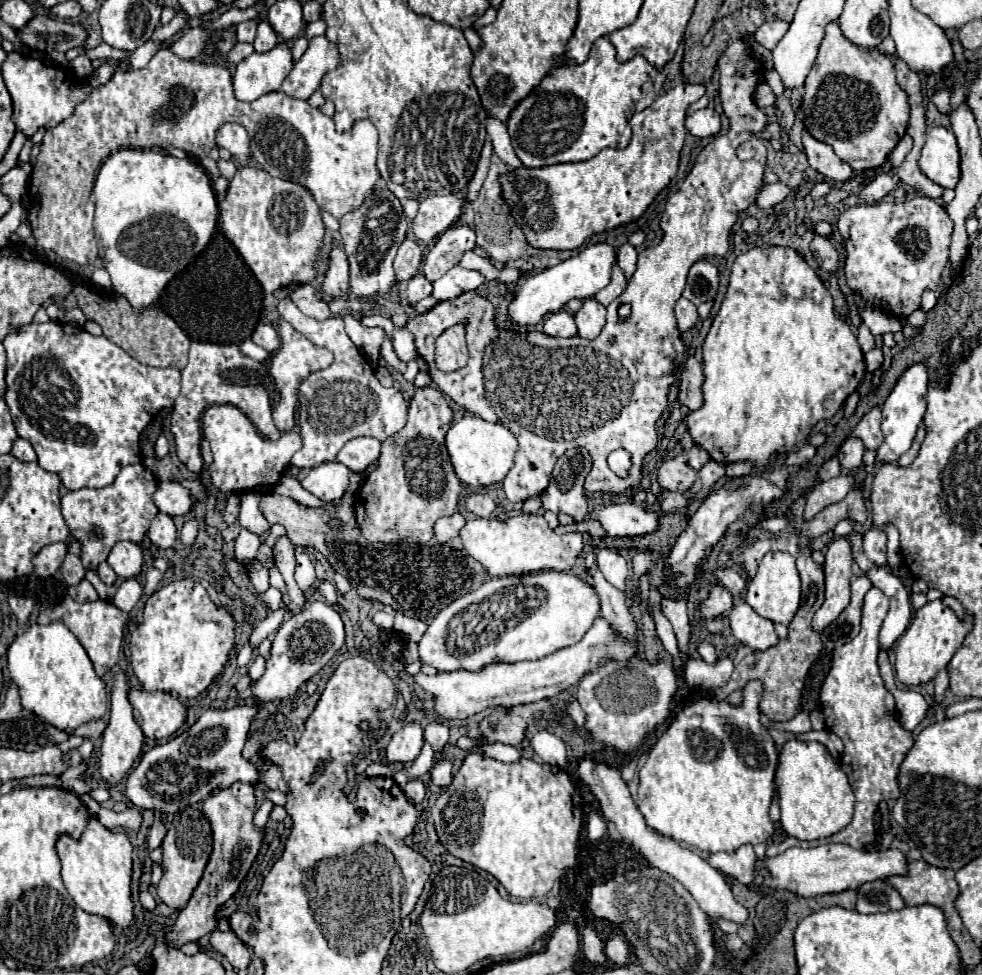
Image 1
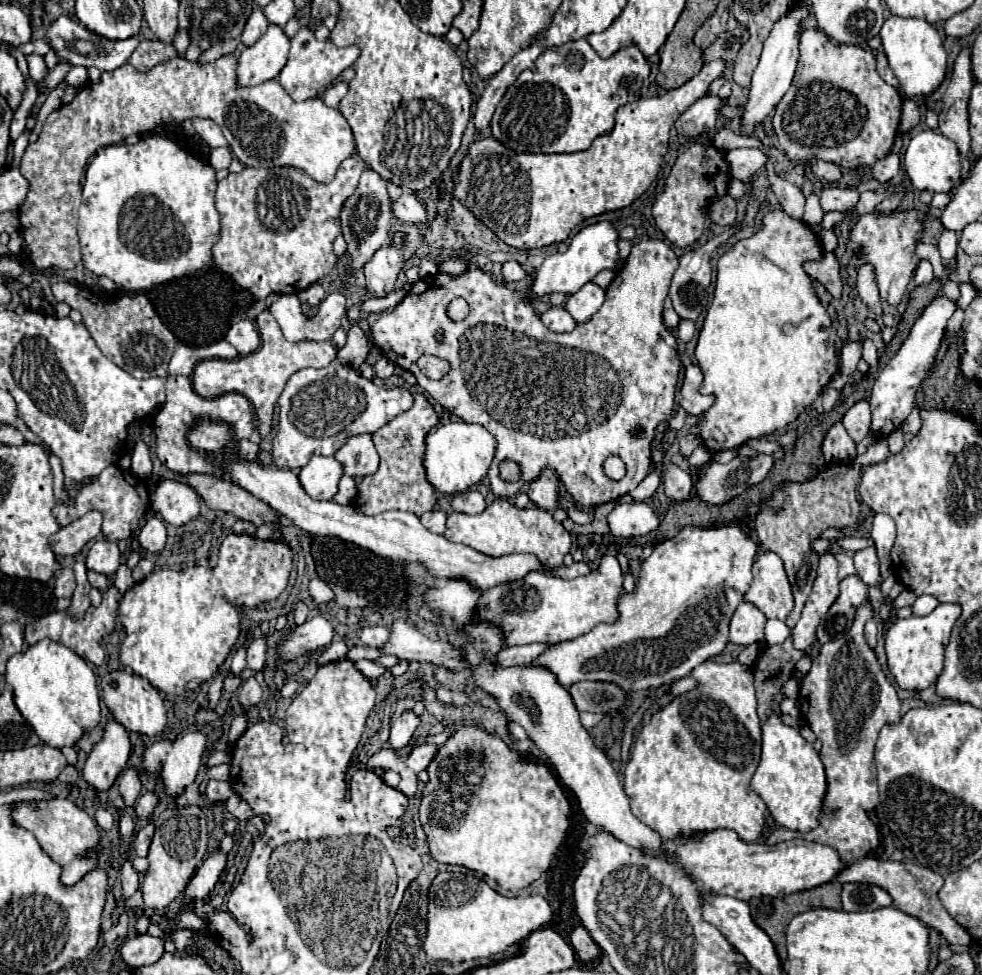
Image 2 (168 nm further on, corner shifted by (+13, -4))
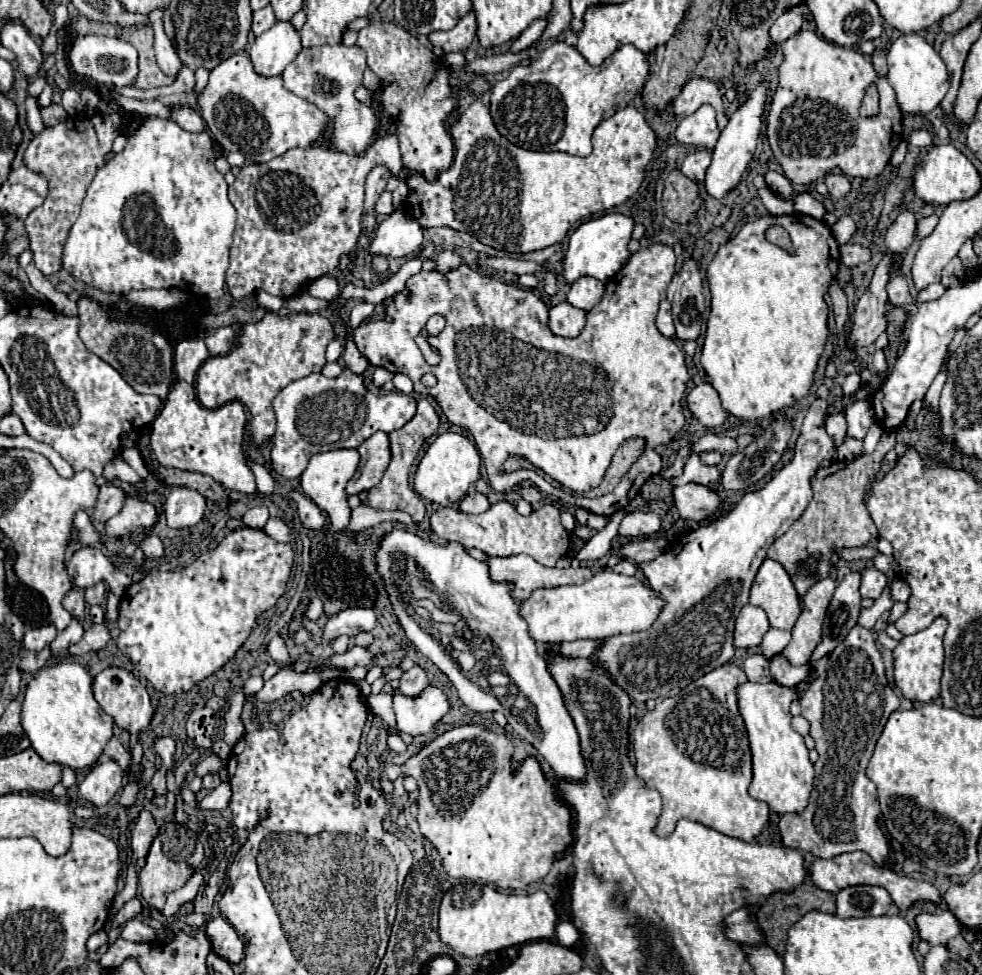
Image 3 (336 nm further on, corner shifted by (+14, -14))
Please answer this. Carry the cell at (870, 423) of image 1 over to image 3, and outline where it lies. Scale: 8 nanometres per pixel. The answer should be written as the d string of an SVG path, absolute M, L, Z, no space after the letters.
M856 400L846 408L846 420L848 420L848 436L852 438L864 438L868 428L876 422L874 408L868 400Z

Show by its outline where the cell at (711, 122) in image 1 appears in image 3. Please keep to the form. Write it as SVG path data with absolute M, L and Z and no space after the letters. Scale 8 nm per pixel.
M708 104L700 106L694 114L680 120L674 134L676 134L678 142L684 146L698 146L698 148L712 150L720 136L720 130L716 126L714 108Z

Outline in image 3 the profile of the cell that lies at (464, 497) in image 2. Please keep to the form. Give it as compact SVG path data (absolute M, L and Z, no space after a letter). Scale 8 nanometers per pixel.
M470 490L462 500L460 500L460 510L462 512L468 512L468 514L480 514L480 512L486 512L490 508L490 502L484 494L476 492L476 490Z

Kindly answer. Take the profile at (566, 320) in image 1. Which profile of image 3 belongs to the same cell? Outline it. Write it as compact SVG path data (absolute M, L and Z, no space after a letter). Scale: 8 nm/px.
M568 302L550 308L550 330L564 338L576 338L586 324L588 310L570 306Z

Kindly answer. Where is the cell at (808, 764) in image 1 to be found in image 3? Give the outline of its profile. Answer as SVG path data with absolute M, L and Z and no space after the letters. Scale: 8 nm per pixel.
M744 682L742 686L738 686L736 694L738 694L738 710L744 718L752 752L754 778L750 784L750 796L756 800L764 800L778 814L802 812L812 792L814 768L808 758L804 738L792 728L790 702L796 698L796 690L780 686L778 682L768 684Z

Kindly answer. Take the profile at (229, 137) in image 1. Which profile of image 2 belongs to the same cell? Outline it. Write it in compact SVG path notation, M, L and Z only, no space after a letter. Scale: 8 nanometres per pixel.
M193 120L193 126L197 130L197 134L203 138L205 144L209 144L211 148L219 148L219 146L227 146L227 140L221 132L221 128L213 122L213 120Z

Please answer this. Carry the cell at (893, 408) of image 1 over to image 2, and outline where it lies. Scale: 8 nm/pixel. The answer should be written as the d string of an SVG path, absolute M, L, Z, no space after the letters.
M945 296L935 298L925 308L921 318L915 322L907 340L899 348L899 352L889 360L889 364L877 376L877 380L873 384L871 398L869 398L871 416L873 416L871 430L873 430L875 438L887 438L893 430L897 430L905 422L905 418L915 408L917 388L921 386L923 378L927 376L929 368L933 366L933 360L937 356L937 350L939 350L939 344L941 344L941 338L943 338L943 332L945 332L945 324L947 324L947 320L951 318L953 312L955 312L955 304L949 298L945 298Z

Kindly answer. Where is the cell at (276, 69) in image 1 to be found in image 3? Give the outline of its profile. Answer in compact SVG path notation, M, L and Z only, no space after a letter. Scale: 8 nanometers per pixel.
M276 22L250 44L250 60L262 76L278 76L302 50L300 34L292 22Z

